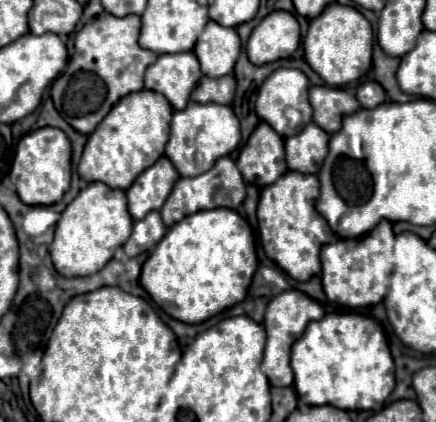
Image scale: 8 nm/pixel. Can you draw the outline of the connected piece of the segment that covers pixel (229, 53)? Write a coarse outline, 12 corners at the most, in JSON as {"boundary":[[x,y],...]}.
{"boundary":[[208,21],[194,53],[206,77],[232,73],[236,29]]}

